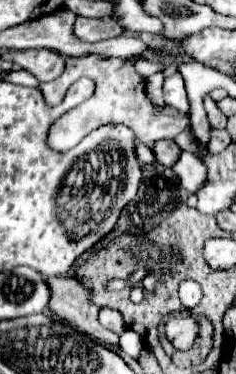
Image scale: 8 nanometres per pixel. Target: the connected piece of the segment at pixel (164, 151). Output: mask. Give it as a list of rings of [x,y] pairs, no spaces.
[[[165,139],[165,141],[155,143],[153,151],[155,151],[157,161],[165,163],[167,167],[171,167],[171,165],[173,165],[173,161],[177,161],[177,157],[181,155],[181,147],[179,147],[175,141],[167,141],[167,139]]]

